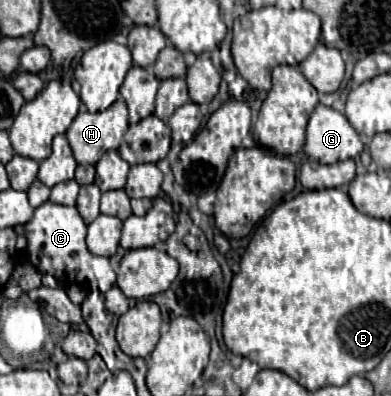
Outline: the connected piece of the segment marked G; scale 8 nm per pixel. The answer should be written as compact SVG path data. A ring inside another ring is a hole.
M318 104L308 120L304 152L320 164L336 164L362 152L358 132L342 112Z

